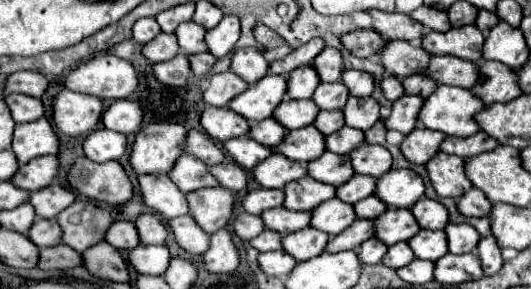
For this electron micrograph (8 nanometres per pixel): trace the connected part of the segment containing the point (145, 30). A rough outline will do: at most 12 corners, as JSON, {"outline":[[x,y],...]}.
{"outline":[[153,17],[133,25],[133,39],[147,43],[161,33]]}

